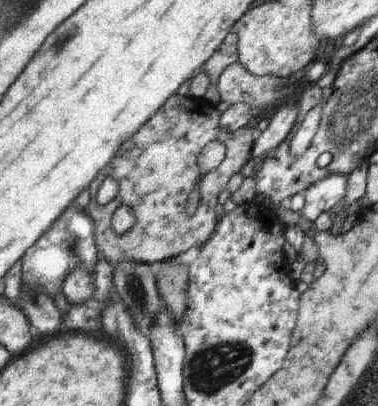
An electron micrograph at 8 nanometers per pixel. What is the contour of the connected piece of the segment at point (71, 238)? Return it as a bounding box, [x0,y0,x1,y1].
[22,202,100,299]

